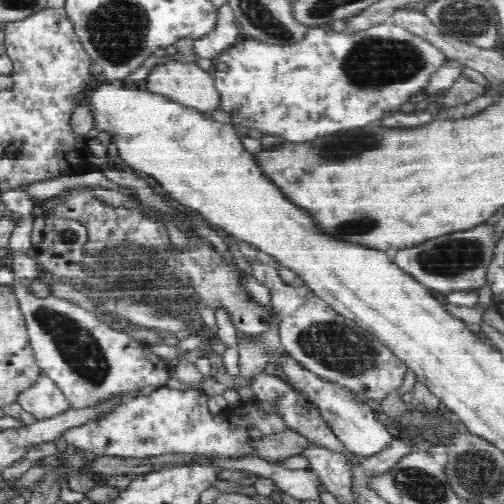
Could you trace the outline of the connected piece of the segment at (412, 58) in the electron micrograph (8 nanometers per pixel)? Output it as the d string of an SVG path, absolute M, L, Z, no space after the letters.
M384 22L366 30L354 31L346 33L344 31L336 32L323 27L308 27L303 38L296 42L288 42L284 45L267 43L258 39L244 40L236 43L233 47L228 48L218 56L218 66L215 66L214 84L218 93L220 93L220 107L224 112L228 112L232 116L232 120L241 128L256 128L264 135L279 135L290 140L290 142L306 142L314 140L318 137L324 137L328 133L336 133L340 131L359 129L360 127L374 122L380 122L389 113L398 111L402 103L408 101L412 96L419 92L424 92L425 86L431 79L431 76L446 64L448 60L444 57L444 53L436 48L434 44L424 40L421 36L406 30L404 27L394 25L392 22Z

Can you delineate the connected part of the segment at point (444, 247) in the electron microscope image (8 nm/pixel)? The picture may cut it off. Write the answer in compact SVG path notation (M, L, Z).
M494 223L473 226L470 230L459 230L436 238L426 239L413 247L404 247L396 252L396 264L411 274L420 283L437 290L438 293L449 293L457 290L478 292L487 282L487 266L491 263L495 246L500 237L494 236Z

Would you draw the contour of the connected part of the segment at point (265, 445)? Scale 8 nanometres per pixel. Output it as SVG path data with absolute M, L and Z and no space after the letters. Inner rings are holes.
M286 429L282 434L267 434L254 440L256 446L256 458L270 462L278 462L283 459L300 455L301 451L308 446L313 446L310 440L294 433L290 429Z

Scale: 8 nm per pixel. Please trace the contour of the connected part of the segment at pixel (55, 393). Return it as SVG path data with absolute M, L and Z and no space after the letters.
M44 371L32 382L32 386L28 386L28 390L20 391L17 403L23 410L33 414L37 421L52 418L71 408L67 396Z

